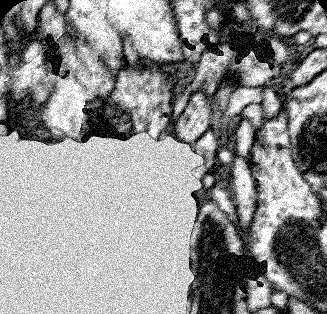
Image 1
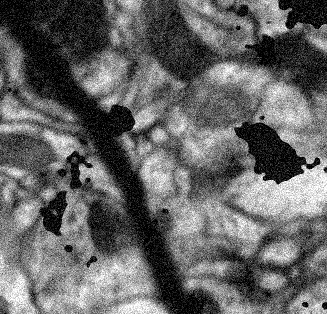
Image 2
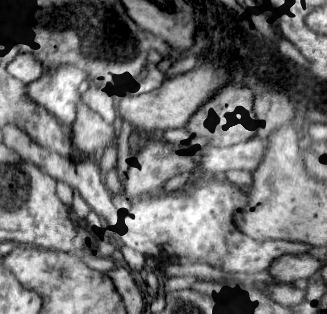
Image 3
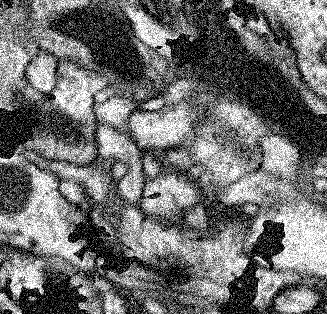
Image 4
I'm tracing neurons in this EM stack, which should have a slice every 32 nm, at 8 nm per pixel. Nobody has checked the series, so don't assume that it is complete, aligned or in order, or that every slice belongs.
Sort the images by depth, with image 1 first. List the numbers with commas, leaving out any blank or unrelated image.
1, 2, 4, 3

